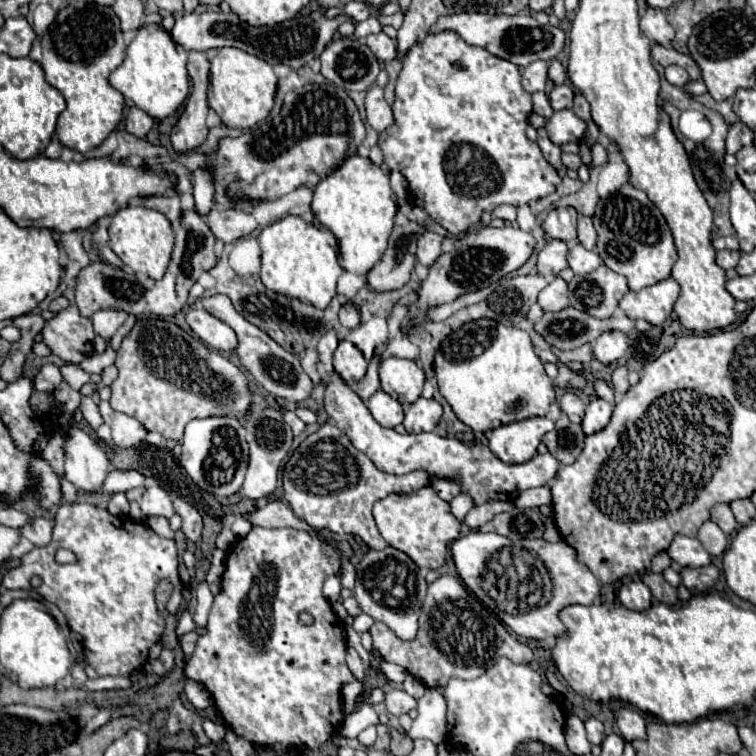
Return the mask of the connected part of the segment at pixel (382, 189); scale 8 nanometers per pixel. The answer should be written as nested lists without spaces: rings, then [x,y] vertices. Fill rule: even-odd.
[[[347,156],[343,166],[335,168],[315,186],[311,208],[313,224],[335,234],[341,252],[339,262],[347,272],[365,276],[381,260],[387,238],[393,230],[397,198],[389,186],[387,174],[369,158]]]

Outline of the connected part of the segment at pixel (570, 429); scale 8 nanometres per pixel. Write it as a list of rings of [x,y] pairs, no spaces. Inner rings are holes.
[[[561,412],[559,420],[555,420],[555,428],[543,436],[543,444],[561,464],[573,464],[575,458],[583,450],[585,434],[579,424],[569,422],[569,418]]]

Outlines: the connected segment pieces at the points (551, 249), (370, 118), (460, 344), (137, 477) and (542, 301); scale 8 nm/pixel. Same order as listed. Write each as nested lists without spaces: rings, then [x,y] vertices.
[[[549,240],[547,246],[539,252],[539,260],[537,260],[539,274],[541,276],[549,276],[549,274],[557,276],[561,270],[565,270],[569,266],[567,252],[569,252],[569,246],[565,242]]]
[[[371,86],[367,90],[365,98],[365,110],[367,110],[367,122],[375,132],[383,132],[393,124],[393,112],[391,106],[383,98],[383,90],[379,86]]]
[[[487,318],[469,322],[445,338],[435,358],[435,374],[441,396],[473,432],[487,432],[509,422],[545,416],[555,400],[553,382],[545,374],[529,334]]]
[[[111,470],[103,486],[99,488],[99,494],[113,496],[117,492],[127,492],[131,488],[143,486],[143,482],[145,482],[145,476],[137,470]]]
[[[559,276],[553,282],[549,282],[539,294],[539,306],[545,312],[557,312],[557,310],[563,310],[565,306],[569,306],[567,282]]]

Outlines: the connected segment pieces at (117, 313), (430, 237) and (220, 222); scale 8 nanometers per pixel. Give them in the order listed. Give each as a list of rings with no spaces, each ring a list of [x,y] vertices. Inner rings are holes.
[[[97,310],[91,316],[95,332],[103,338],[111,338],[125,320],[127,320],[127,312],[123,310]]]
[[[425,230],[417,240],[417,260],[425,266],[431,266],[441,254],[441,242],[443,242],[443,236]]]
[[[217,208],[207,214],[207,226],[213,230],[215,238],[223,242],[235,242],[237,238],[249,236],[257,230],[257,222],[249,212]]]

